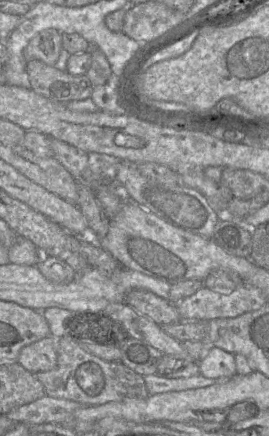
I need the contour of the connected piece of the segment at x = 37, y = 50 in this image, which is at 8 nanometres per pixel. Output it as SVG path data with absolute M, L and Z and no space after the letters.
M49 28L34 36L24 49L25 60L40 60L49 66L55 66L62 50L62 34Z

